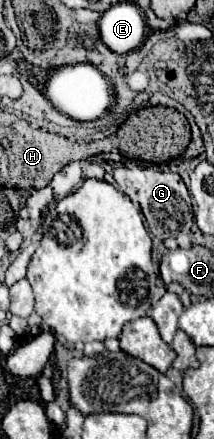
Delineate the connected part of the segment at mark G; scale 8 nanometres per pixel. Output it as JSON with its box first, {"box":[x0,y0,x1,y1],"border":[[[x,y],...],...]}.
{"box":[114,163,194,239],"border":[[[122,163],[114,167],[114,179],[118,183],[118,189],[124,191],[132,201],[138,201],[142,207],[142,213],[148,221],[150,233],[158,239],[168,239],[168,237],[178,237],[180,233],[190,233],[190,227],[194,223],[192,215],[192,205],[190,205],[190,193],[180,179],[178,173],[164,173],[156,167],[140,167],[138,163]]]}

